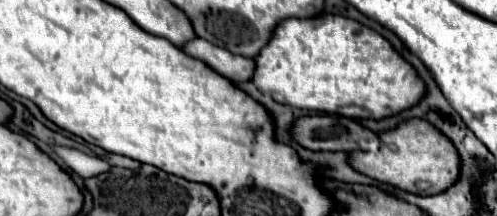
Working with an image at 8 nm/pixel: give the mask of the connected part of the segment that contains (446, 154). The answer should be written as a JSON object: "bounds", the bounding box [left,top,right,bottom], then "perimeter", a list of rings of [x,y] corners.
{"bounds":[347,119,459,195],"perimeter":[[[407,119],[407,121],[401,121],[395,129],[379,131],[377,135],[381,141],[381,147],[377,153],[369,153],[369,151],[349,153],[347,163],[355,171],[415,195],[441,193],[457,179],[459,157],[455,157],[451,143],[447,143],[447,139],[433,125],[427,125],[427,121]]]}

